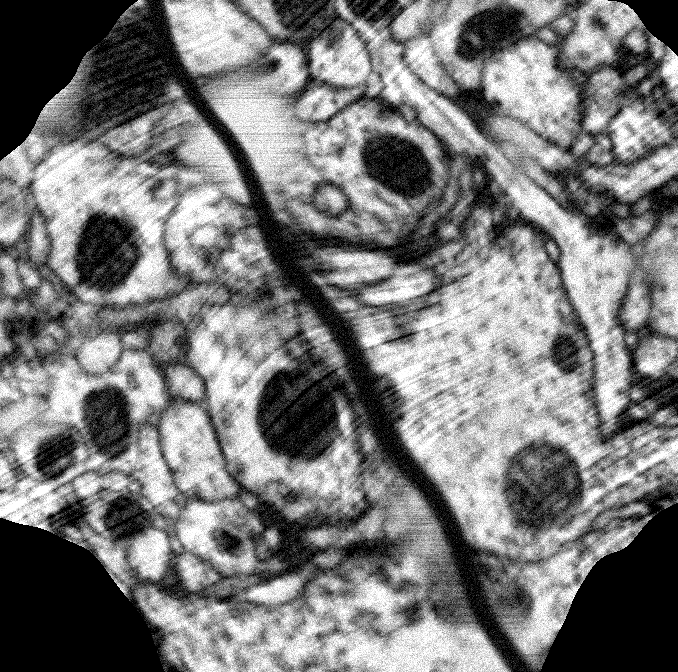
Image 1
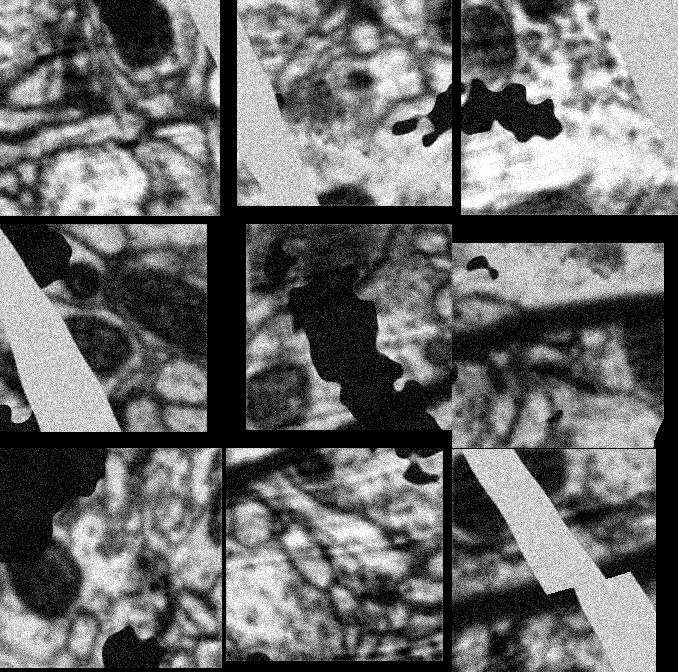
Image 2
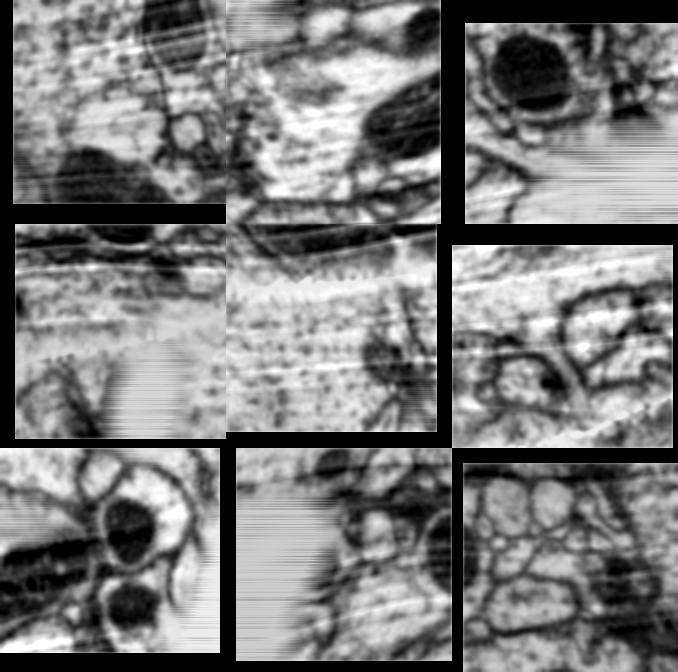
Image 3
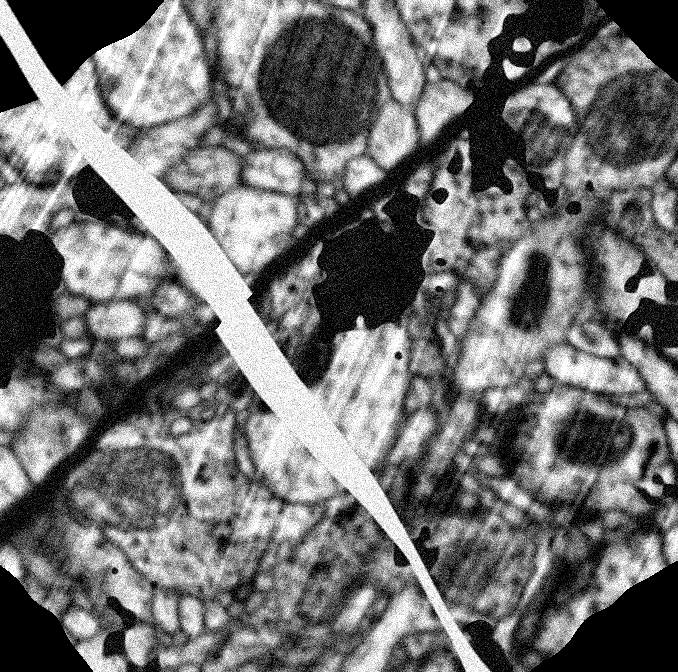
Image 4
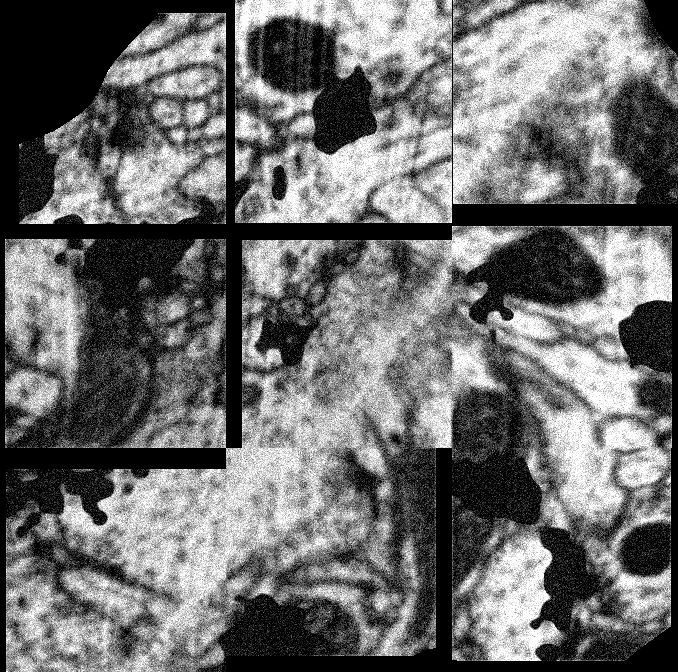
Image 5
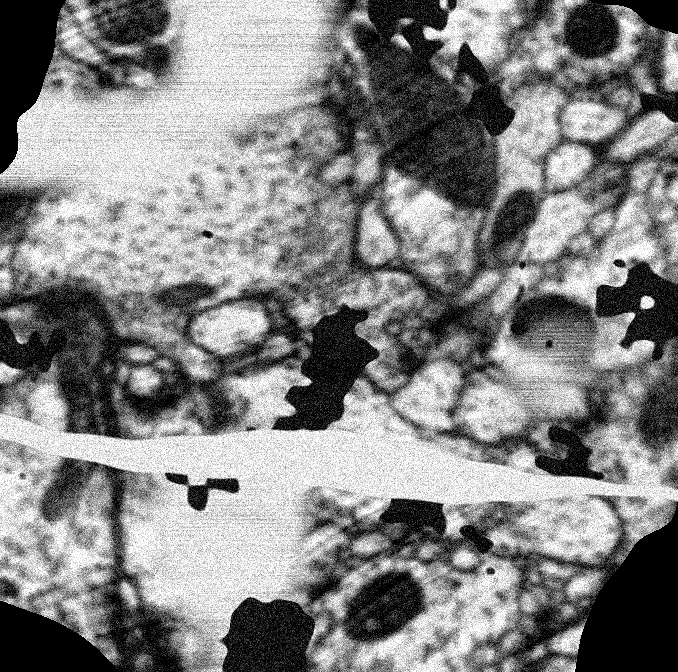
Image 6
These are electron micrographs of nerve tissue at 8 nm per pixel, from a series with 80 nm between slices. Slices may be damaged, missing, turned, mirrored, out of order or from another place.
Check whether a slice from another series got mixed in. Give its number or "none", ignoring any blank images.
4

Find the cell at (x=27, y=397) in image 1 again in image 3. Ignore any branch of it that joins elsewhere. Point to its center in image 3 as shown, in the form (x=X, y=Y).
(x=324, y=22)

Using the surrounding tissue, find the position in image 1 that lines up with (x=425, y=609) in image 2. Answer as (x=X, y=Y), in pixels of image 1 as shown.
(x=577, y=189)

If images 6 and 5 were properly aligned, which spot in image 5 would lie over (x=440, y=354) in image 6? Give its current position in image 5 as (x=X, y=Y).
(x=430, y=261)

